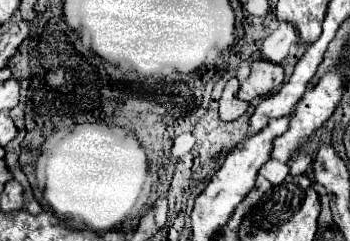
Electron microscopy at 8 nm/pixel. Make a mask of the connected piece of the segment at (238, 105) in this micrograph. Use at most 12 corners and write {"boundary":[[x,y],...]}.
{"boundary":[[231,79],[219,99],[221,121],[235,121],[249,105],[237,99],[239,81]]}

